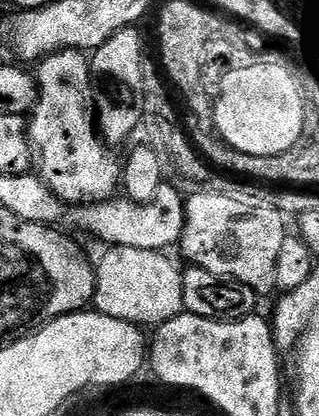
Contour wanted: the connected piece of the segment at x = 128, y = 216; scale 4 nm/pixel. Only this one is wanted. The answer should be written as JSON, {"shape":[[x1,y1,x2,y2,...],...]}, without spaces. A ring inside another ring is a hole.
{"shape":[[163,182,158,186,152,201,139,204,127,198,100,200,96,204,82,204,67,209,68,220,76,228,97,236,104,246,130,246,134,250,154,250,164,252,168,247,179,245,182,230,186,226,184,209,185,193,180,193,174,185]]}

